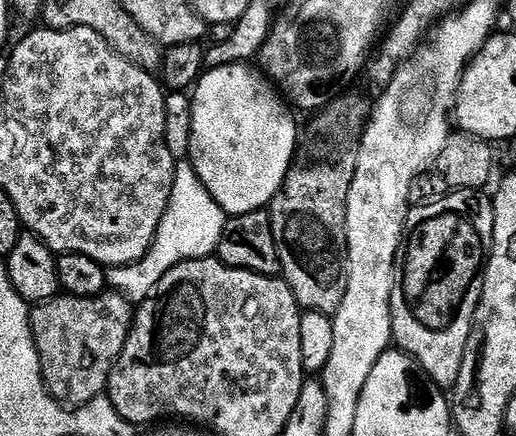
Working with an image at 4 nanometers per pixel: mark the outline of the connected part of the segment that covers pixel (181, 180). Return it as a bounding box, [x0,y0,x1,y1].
[108,162,227,302]

